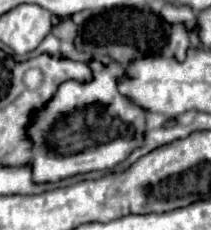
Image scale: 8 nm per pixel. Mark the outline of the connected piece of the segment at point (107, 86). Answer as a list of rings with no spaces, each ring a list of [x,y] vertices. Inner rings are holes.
[[[82,52],[64,54],[72,60],[90,60],[94,80],[92,82],[64,82],[56,96],[40,110],[28,128],[28,136],[34,142],[32,174],[34,182],[58,182],[74,174],[90,170],[112,170],[118,166],[136,146],[142,144],[144,110],[134,106],[116,88],[116,78],[122,76],[122,66],[110,60],[102,64],[96,58],[88,58]]]

